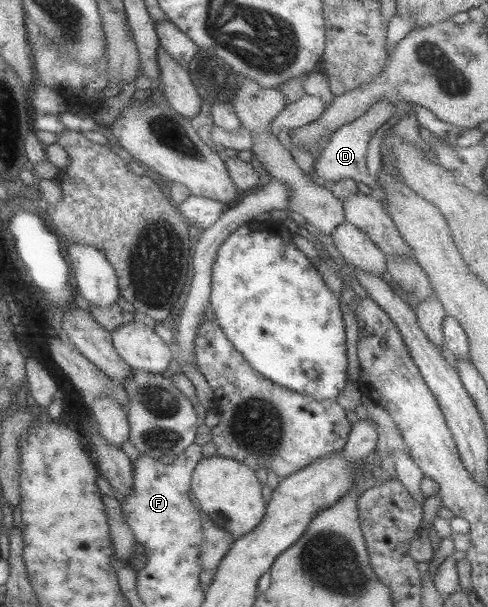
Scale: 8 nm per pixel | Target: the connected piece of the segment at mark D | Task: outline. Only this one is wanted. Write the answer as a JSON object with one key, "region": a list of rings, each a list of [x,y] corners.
{"region":[[[384,97],[380,102],[376,102],[364,116],[356,118],[354,122],[348,122],[345,125],[340,125],[329,138],[329,143],[323,146],[323,151],[315,160],[314,172],[308,175],[314,184],[330,189],[333,184],[342,180],[343,178],[352,178],[357,183],[363,182],[367,184],[375,192],[375,197],[385,205],[385,194],[382,186],[378,184],[368,173],[368,166],[366,165],[366,152],[368,152],[368,144],[372,140],[372,136],[380,128],[384,126],[392,117],[394,113],[394,103],[388,102]]]}

